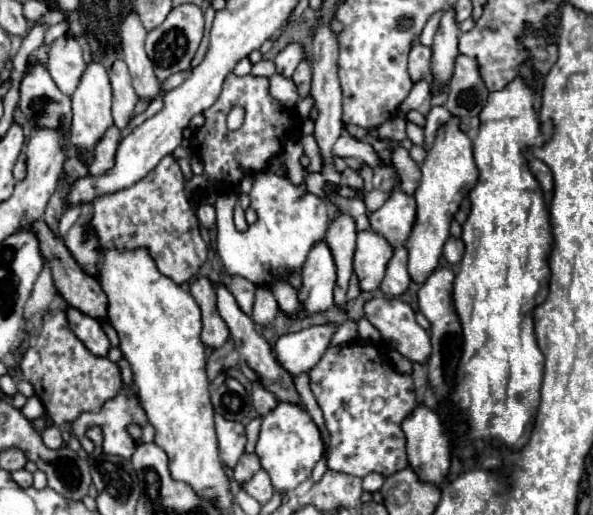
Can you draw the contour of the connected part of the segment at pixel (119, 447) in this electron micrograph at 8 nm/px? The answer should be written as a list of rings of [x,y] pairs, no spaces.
[[[122,358],[122,360],[118,360],[116,364],[118,364],[120,374],[122,374],[122,388],[120,388],[120,392],[118,392],[114,398],[106,400],[106,404],[102,406],[100,412],[84,412],[82,416],[78,416],[78,420],[76,420],[74,426],[72,426],[72,434],[80,440],[82,448],[90,454],[90,452],[94,450],[94,444],[84,436],[84,432],[86,432],[86,428],[88,428],[90,424],[98,424],[98,426],[102,428],[102,432],[104,432],[104,446],[102,446],[102,450],[104,450],[106,454],[122,456],[122,458],[128,460],[128,458],[132,458],[132,454],[134,454],[134,450],[136,450],[136,442],[132,440],[132,436],[130,436],[130,432],[128,432],[128,426],[138,424],[138,426],[142,428],[144,424],[148,424],[148,418],[146,418],[146,412],[144,412],[144,408],[142,408],[142,404],[140,404],[138,394],[128,396],[128,388],[130,388],[130,384],[132,384],[132,370],[130,370],[128,360]]]

